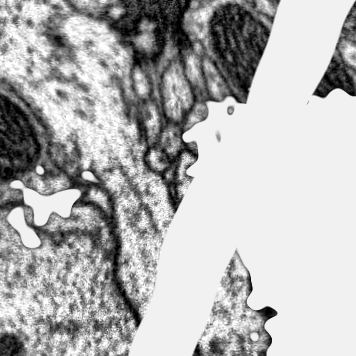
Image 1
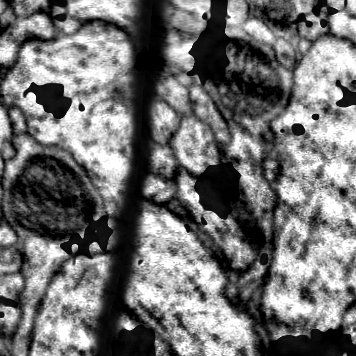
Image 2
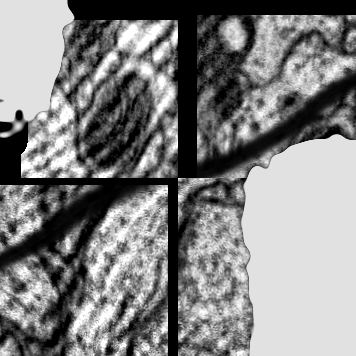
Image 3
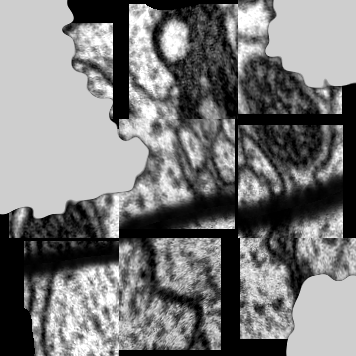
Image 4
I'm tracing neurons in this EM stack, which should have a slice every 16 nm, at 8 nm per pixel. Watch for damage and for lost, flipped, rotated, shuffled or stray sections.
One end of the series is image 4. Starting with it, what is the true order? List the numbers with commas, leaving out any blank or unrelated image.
4, 3, 2, 1

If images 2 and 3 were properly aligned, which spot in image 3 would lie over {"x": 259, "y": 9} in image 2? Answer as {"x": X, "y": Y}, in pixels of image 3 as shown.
{"x": 104, "y": 40}

